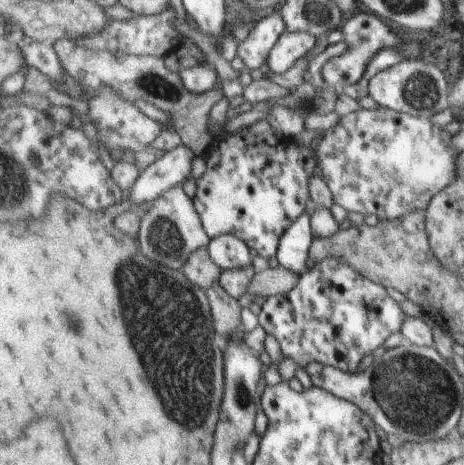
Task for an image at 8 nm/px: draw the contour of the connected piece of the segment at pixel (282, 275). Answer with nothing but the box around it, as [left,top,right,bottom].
[248,265,299,297]

